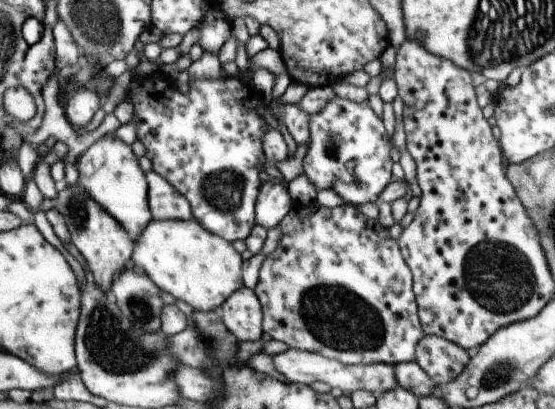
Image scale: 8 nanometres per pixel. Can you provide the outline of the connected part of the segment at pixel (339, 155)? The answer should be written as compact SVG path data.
M333 97L319 113L309 115L309 148L303 159L303 171L318 191L332 189L345 204L377 203L381 191L391 183L391 149L394 142L385 130L383 118L368 103L353 103L341 97Z

